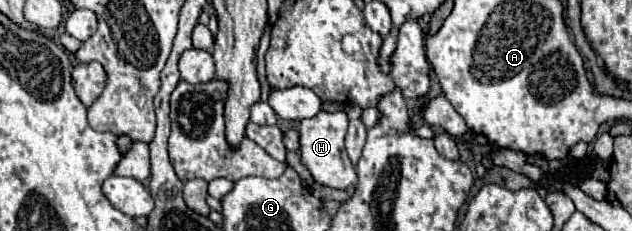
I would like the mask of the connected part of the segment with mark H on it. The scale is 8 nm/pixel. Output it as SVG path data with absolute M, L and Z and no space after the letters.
M320 111L312 119L302 119L298 133L300 133L300 163L312 173L314 181L326 187L334 189L348 189L356 185L358 177L354 171L354 165L350 163L346 149L344 149L344 137L348 131L348 115L344 111L326 113Z

